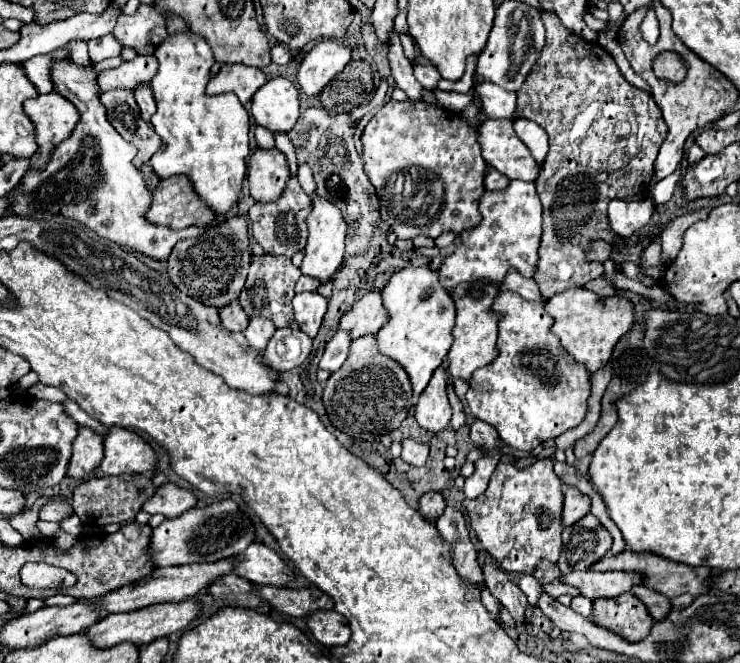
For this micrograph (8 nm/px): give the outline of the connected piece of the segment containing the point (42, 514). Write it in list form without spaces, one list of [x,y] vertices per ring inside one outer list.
[[[47,503],[47,505],[43,505],[41,509],[39,509],[39,519],[41,521],[55,521],[55,523],[59,523],[65,515],[69,515],[73,509],[71,509],[71,505],[69,503]]]

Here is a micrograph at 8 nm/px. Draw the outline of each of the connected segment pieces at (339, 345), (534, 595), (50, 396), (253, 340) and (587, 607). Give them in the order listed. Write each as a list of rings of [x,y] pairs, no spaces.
[[[337,331],[333,335],[333,339],[325,345],[325,351],[323,351],[321,361],[319,361],[319,369],[327,369],[331,373],[337,371],[345,363],[349,343],[351,343],[351,337],[345,331]]]
[[[510,572],[508,575],[513,582],[520,585],[520,589],[528,597],[529,603],[537,606],[539,595],[543,592],[542,585],[532,575],[515,572]]]
[[[35,383],[33,387],[29,387],[27,389],[29,391],[29,395],[33,395],[33,397],[39,397],[39,399],[45,399],[45,401],[65,401],[67,399],[67,395],[61,391],[61,389],[57,389],[57,387],[47,387],[47,385],[43,385],[43,383]]]
[[[257,317],[257,319],[249,321],[249,325],[247,325],[247,329],[243,333],[245,333],[247,343],[251,345],[251,349],[263,351],[267,341],[269,341],[269,337],[273,335],[273,331],[275,331],[275,327],[273,327],[271,321],[267,321],[263,317]]]
[[[581,595],[573,597],[573,601],[571,601],[571,609],[573,609],[575,613],[583,615],[583,617],[589,617],[589,615],[591,615],[591,607],[593,607],[593,603],[591,603],[587,597],[581,597]]]

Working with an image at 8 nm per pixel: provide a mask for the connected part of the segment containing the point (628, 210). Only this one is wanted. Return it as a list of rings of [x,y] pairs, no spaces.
[[[611,199],[607,209],[607,219],[611,231],[619,237],[631,237],[635,231],[645,227],[653,215],[651,201],[623,201]]]

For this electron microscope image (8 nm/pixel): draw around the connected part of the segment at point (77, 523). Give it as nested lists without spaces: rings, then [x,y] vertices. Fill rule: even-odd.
[[[76,514],[64,519],[59,524],[60,528],[74,537],[79,537],[82,530],[82,521]]]

